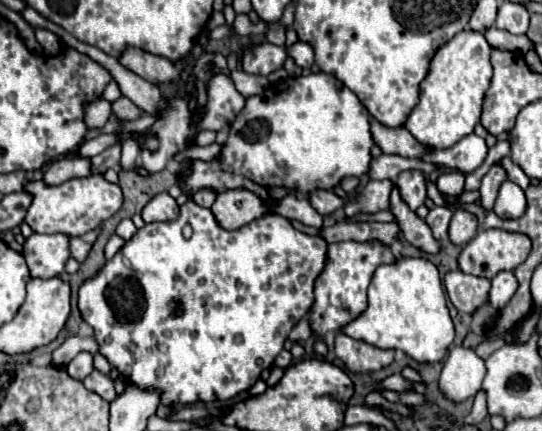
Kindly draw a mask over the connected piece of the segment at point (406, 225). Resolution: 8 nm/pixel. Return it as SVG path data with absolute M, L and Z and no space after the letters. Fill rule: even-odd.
M396 188L392 190L392 214L398 218L398 224L400 224L400 230L404 232L406 240L420 248L422 252L428 252L428 254L438 254L442 244L432 236L432 230L428 228L428 224L424 220L420 220L402 200L400 200L400 194L396 192Z

